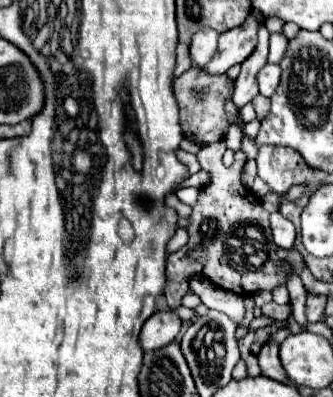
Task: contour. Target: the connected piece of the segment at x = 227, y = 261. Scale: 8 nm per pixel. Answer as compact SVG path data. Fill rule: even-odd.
M224 141L202 145L196 153L200 167L210 175L210 183L200 189L198 201L192 207L192 215L188 217L188 243L184 245L184 259L178 259L178 251L168 257L166 267L166 295L178 295L178 289L188 289L188 273L208 277L216 287L232 291L236 295L252 295L256 291L268 289L286 283L286 271L296 269L302 271L302 259L296 249L284 251L280 249L270 235L268 211L258 203L258 197L250 193L242 185L242 167L246 163L244 151L236 151L234 163L226 167L222 163L222 155L226 151ZM248 227L258 227L260 231L248 233ZM188 261L190 265L184 269L178 263Z

